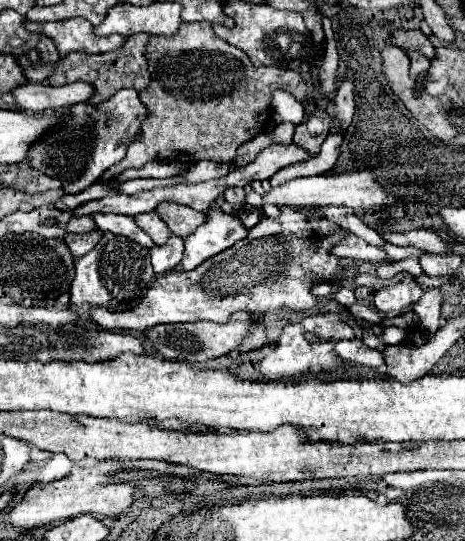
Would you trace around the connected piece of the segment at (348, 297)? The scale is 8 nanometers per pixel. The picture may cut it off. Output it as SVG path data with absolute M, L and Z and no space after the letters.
M341 288L337 294L335 294L335 300L345 306L345 308L351 308L355 304L355 294L351 288Z

